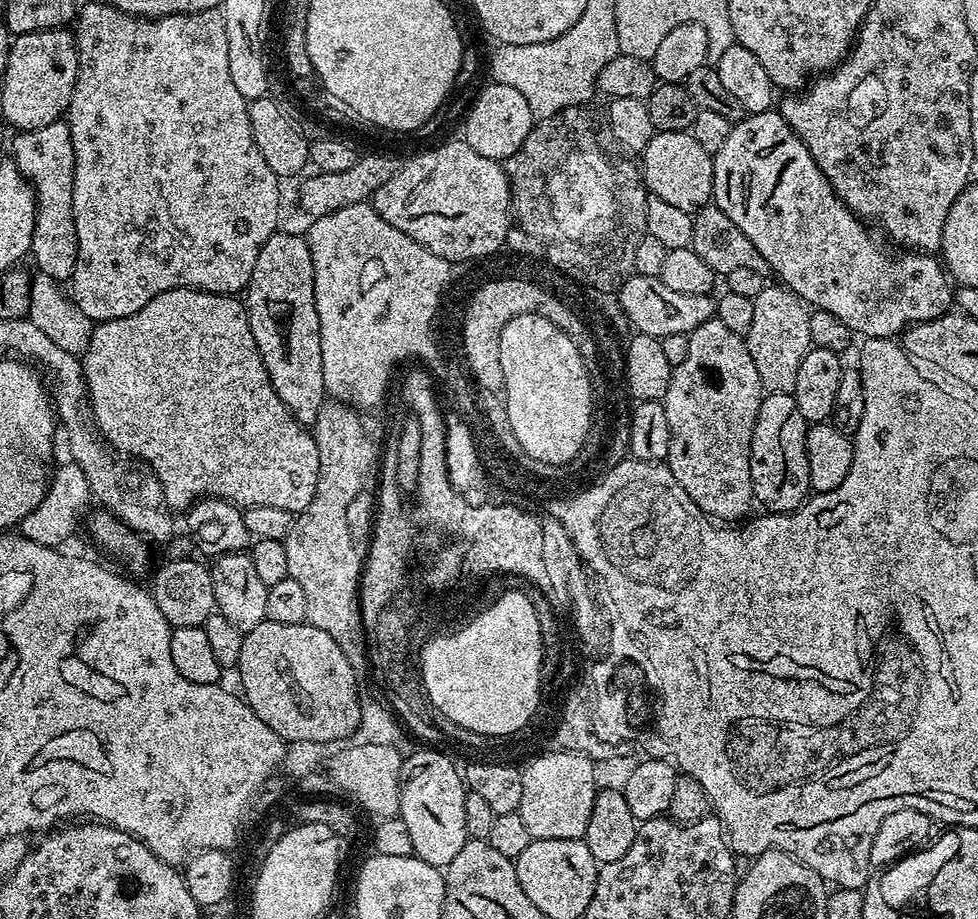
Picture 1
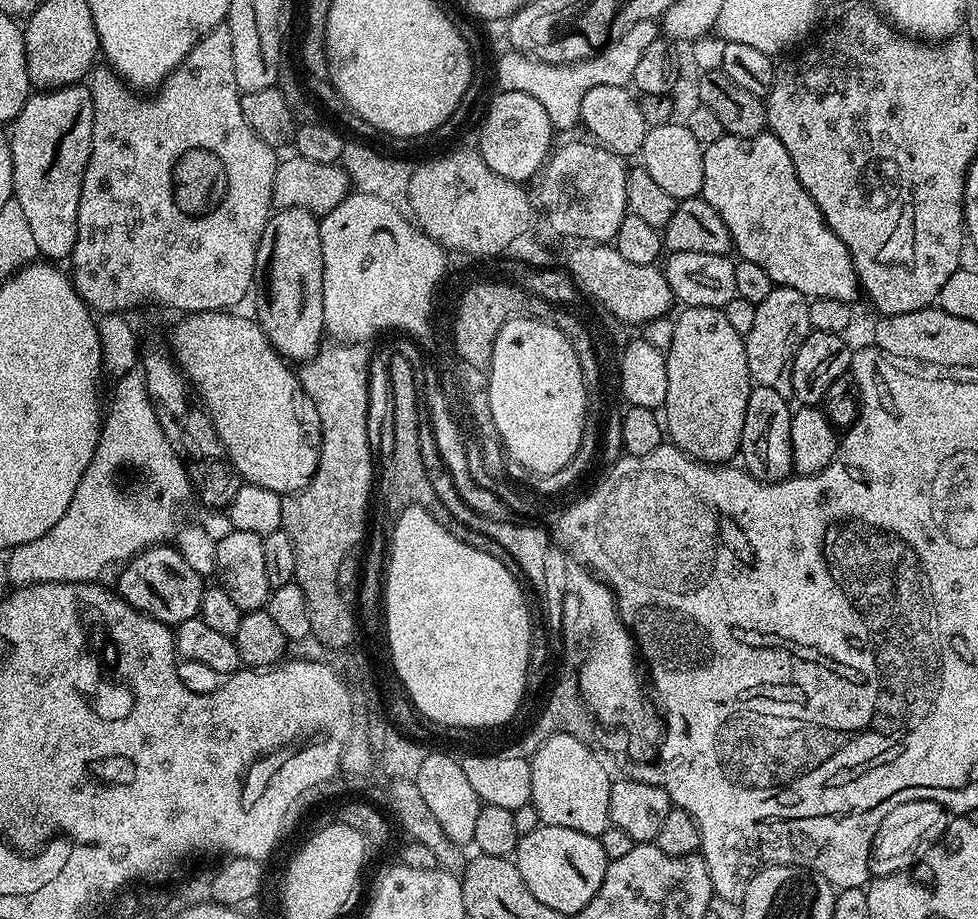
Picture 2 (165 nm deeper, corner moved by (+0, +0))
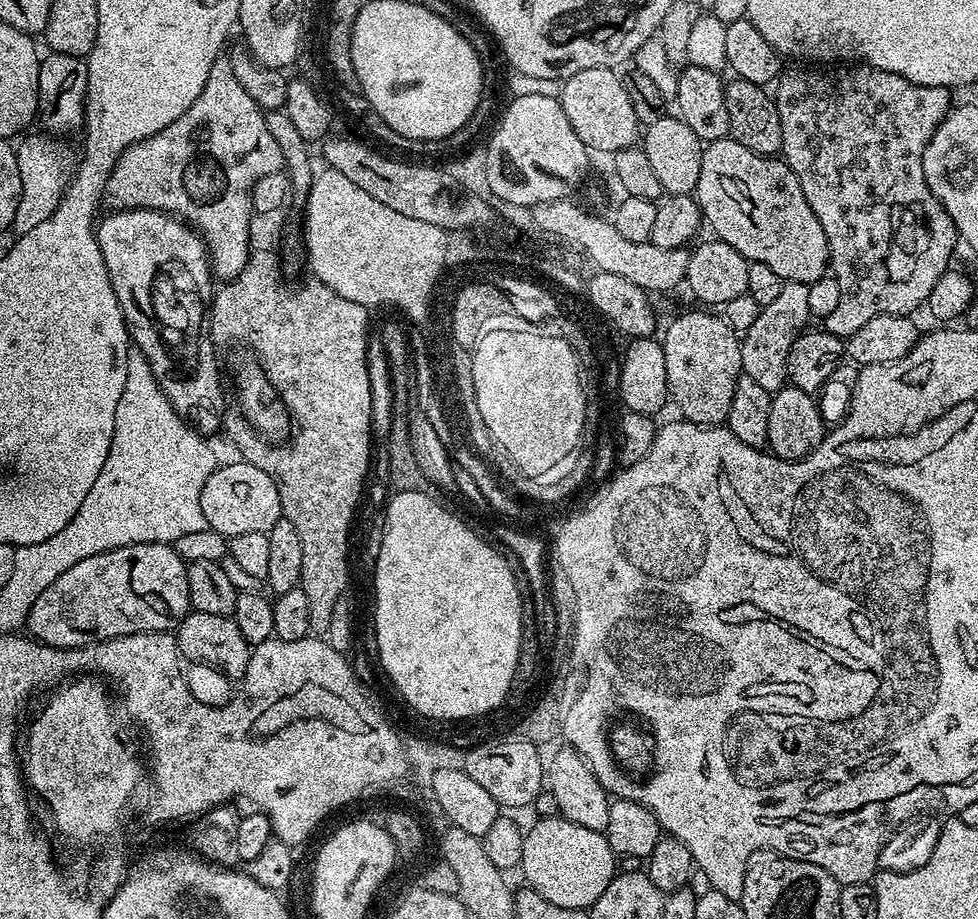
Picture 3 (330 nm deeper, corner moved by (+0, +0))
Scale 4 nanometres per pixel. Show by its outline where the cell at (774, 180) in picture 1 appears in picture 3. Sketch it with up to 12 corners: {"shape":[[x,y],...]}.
{"shape":[[705,147],[694,195],[715,239],[785,282],[829,271],[783,159]]}

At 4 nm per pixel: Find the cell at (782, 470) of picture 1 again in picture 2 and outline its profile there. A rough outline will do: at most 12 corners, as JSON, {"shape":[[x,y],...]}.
{"shape":[[756,384],[739,455],[748,475],[793,475],[789,397]]}

